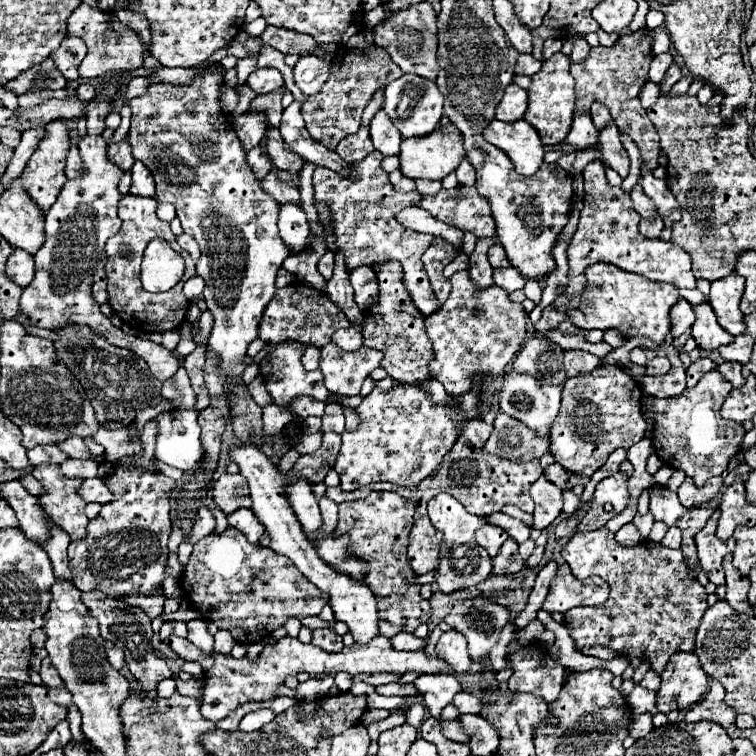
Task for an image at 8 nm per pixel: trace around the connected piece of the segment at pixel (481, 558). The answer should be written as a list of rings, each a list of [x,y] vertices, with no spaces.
[[[440,493],[434,499],[430,499],[428,517],[430,517],[432,525],[438,531],[442,531],[442,535],[444,535],[444,541],[440,545],[440,559],[438,559],[438,567],[436,567],[438,589],[444,593],[452,593],[456,589],[464,589],[464,587],[476,585],[482,579],[486,579],[486,575],[490,575],[490,571],[492,571],[492,559],[486,553],[486,549],[480,547],[474,539],[476,529],[482,527],[486,523],[486,519],[470,515],[464,509],[464,505],[448,493]]]

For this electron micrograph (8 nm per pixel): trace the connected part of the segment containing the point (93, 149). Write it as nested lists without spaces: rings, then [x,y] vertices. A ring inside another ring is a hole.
[[[110,79],[104,83],[100,99],[90,101],[90,111],[86,111],[88,135],[78,143],[84,171],[62,187],[56,203],[46,213],[46,241],[34,255],[36,277],[22,291],[20,311],[28,315],[30,323],[46,329],[62,327],[64,323],[86,323],[100,335],[104,335],[110,343],[126,347],[140,355],[148,363],[156,379],[168,381],[180,367],[180,359],[176,357],[176,353],[152,343],[150,339],[124,333],[122,329],[112,325],[112,321],[100,311],[100,305],[92,297],[92,273],[102,261],[106,241],[116,235],[122,225],[118,217],[118,201],[122,195],[116,187],[124,171],[114,161],[110,161],[106,151],[108,143],[100,135],[104,131],[104,119],[112,109],[110,101],[114,99],[114,95],[118,95],[118,87],[120,83],[116,79]]]

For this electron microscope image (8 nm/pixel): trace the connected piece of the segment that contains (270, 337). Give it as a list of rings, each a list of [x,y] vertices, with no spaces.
[[[296,281],[276,291],[274,299],[270,301],[270,305],[262,315],[258,337],[266,343],[282,343],[286,339],[294,339],[298,343],[324,347],[326,343],[330,343],[332,333],[342,327],[350,327],[346,315],[326,295],[322,295],[322,291]]]

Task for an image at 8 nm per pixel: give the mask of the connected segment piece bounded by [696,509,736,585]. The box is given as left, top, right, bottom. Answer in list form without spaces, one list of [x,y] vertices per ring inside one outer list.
[[[716,509],[712,513],[712,517],[708,519],[706,527],[702,531],[698,531],[696,535],[696,547],[698,547],[698,559],[702,565],[702,571],[708,575],[708,579],[714,585],[724,585],[724,569],[722,569],[722,559],[724,555],[734,551],[736,541],[728,539],[728,541],[720,541],[716,537],[716,523],[718,523],[720,511]]]

